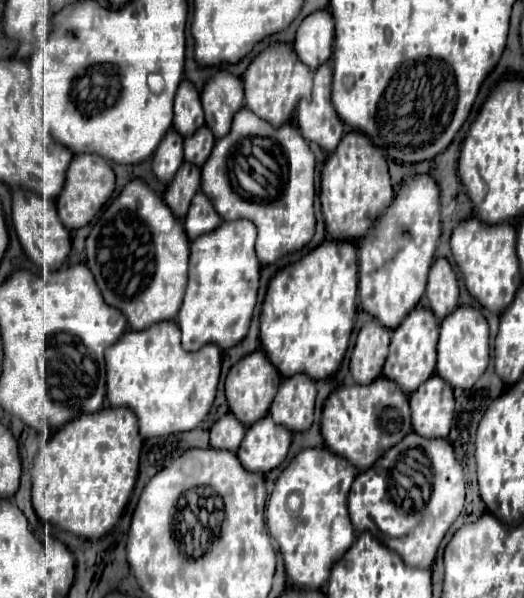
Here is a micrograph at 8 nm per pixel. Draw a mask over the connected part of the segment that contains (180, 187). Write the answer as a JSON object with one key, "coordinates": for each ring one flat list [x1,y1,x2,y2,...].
{"coordinates":[[184,163,180,167,180,173,176,173,176,181,172,181,172,185,168,185,164,193,164,201,172,209,174,217,184,221,190,201,198,189,200,189,200,169]]}

